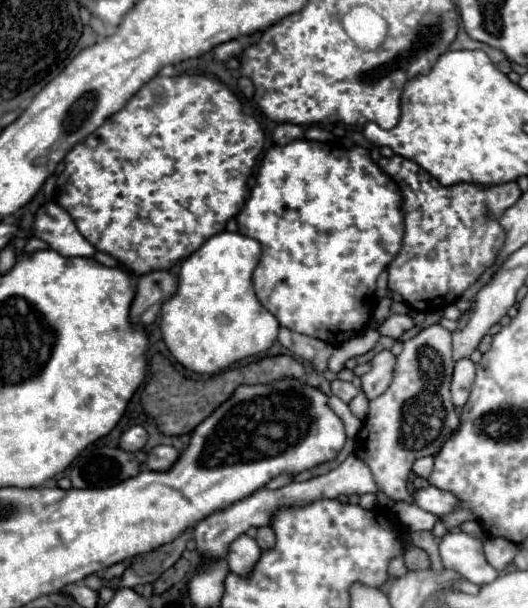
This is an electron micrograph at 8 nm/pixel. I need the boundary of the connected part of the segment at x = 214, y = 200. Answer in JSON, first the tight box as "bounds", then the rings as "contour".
{"bounds":[55,75,265,277],"contour":[[[161,75],[153,77],[147,85],[143,85],[141,91],[121,111],[111,115],[95,133],[91,133],[83,143],[75,145],[71,149],[71,153],[67,153],[65,171],[57,177],[55,199],[71,215],[79,233],[97,251],[109,253],[111,257],[119,259],[135,277],[147,275],[151,271],[173,269],[181,259],[189,257],[189,253],[195,253],[209,237],[213,237],[213,233],[225,231],[227,221],[231,217],[235,217],[243,209],[245,201],[249,199],[247,179],[251,175],[255,159],[263,151],[263,143],[265,143],[265,135],[263,135],[259,123],[251,115],[245,115],[241,111],[241,101],[221,81],[205,77],[205,75],[181,75],[181,77],[173,77],[173,81],[177,81],[177,89],[171,89],[171,83],[169,83],[169,91],[167,91],[167,77],[161,77]]]}

